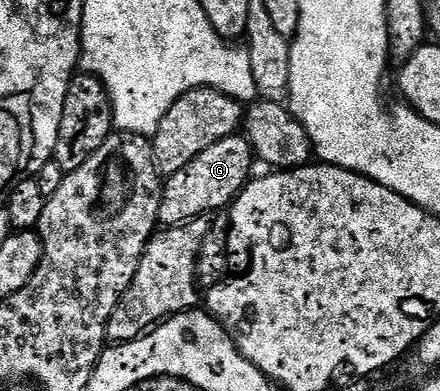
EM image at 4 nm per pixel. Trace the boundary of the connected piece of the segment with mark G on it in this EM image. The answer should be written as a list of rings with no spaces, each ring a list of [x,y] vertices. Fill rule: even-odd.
[[[240,133],[219,140],[219,144],[211,144],[211,148],[199,152],[187,168],[179,168],[179,172],[164,179],[158,223],[165,228],[182,226],[192,218],[208,215],[208,210],[224,211],[232,206],[241,189],[254,177],[253,162],[255,155],[251,144]]]

